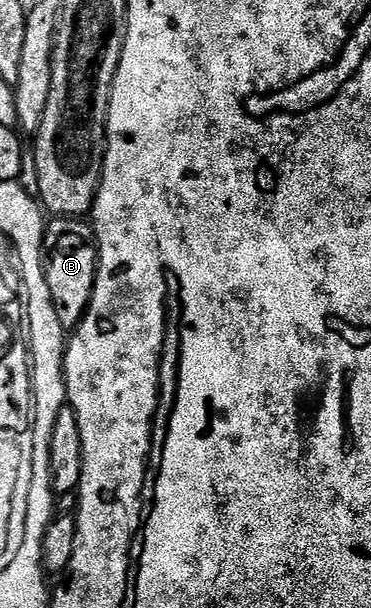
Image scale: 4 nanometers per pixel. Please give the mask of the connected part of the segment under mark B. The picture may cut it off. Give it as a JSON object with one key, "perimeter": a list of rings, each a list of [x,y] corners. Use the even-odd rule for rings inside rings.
{"perimeter":[[[55,217],[46,222],[43,233],[43,252],[47,266],[45,279],[48,280],[57,315],[68,331],[78,329],[83,322],[99,274],[99,240],[95,238],[94,228],[85,222],[78,217]]]}

